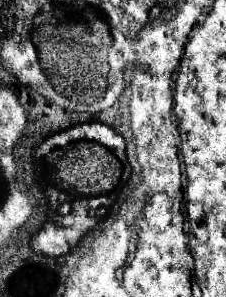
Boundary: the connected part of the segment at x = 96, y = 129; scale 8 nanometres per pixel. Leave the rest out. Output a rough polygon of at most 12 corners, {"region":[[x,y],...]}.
{"region":[[85,122],[57,132],[45,144],[61,148],[91,140],[125,164],[125,140],[101,122]]}

